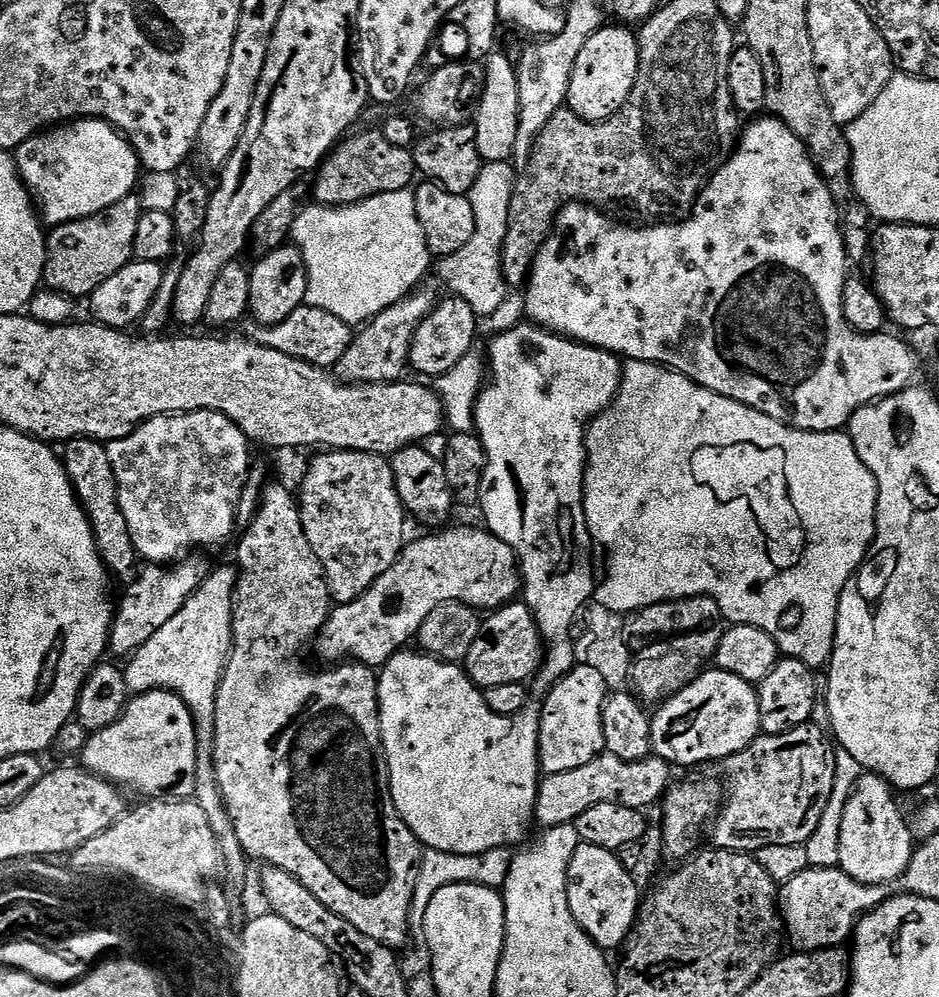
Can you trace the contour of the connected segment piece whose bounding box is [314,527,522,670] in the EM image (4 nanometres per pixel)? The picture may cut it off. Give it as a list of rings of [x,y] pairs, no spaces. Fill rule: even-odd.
[[[483,527],[480,528],[450,528],[446,532],[436,532],[433,536],[424,536],[421,540],[414,541],[413,544],[412,541],[405,543],[400,556],[394,562],[394,566],[390,566],[390,570],[386,570],[386,574],[382,574],[382,578],[378,578],[370,590],[366,590],[366,594],[362,594],[359,599],[349,604],[336,604],[328,613],[327,622],[320,627],[319,632],[314,637],[314,648],[316,644],[317,654],[322,659],[328,660],[324,662],[355,662],[364,664],[367,668],[379,670],[388,663],[390,658],[394,658],[398,652],[405,651],[406,646],[413,643],[416,633],[420,631],[422,622],[426,622],[426,617],[433,612],[434,606],[442,606],[446,602],[459,602],[459,604],[465,604],[467,608],[473,610],[481,610],[480,608],[495,610],[515,601],[518,596],[518,585],[522,580],[518,571],[516,552],[510,546],[506,546],[506,542],[502,542],[493,532],[489,532]]]

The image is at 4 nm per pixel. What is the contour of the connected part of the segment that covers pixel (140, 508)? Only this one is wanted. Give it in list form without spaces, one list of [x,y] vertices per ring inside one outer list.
[[[181,412],[155,416],[144,421],[132,433],[107,445],[110,466],[114,470],[122,518],[130,530],[137,553],[145,561],[171,565],[189,550],[208,550],[220,544],[237,527],[236,507],[248,482],[250,441],[233,420],[217,412]]]

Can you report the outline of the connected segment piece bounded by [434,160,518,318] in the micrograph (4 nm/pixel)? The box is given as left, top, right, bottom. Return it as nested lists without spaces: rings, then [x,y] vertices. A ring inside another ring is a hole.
[[[509,161],[481,163],[478,178],[467,195],[470,206],[474,206],[474,234],[458,254],[443,257],[434,268],[434,276],[436,272],[437,278],[452,291],[449,293],[457,300],[465,300],[478,318],[494,315],[510,295],[502,274],[502,246],[517,179],[517,169]]]

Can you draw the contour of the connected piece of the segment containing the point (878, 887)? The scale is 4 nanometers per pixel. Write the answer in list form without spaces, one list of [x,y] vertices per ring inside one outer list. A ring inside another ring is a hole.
[[[839,866],[833,868],[813,868],[807,867],[803,872],[798,873],[796,876],[790,878],[782,884],[782,887],[778,892],[778,912],[782,917],[782,924],[788,927],[788,936],[792,939],[791,947],[798,952],[813,952],[814,950],[822,950],[823,948],[839,948],[845,942],[844,939],[849,939],[849,936],[853,933],[856,927],[856,923],[860,921],[861,916],[865,912],[872,912],[877,906],[881,904],[884,900],[888,899],[890,895],[889,885],[886,884],[859,884],[854,878],[850,878],[846,873],[840,869]]]

